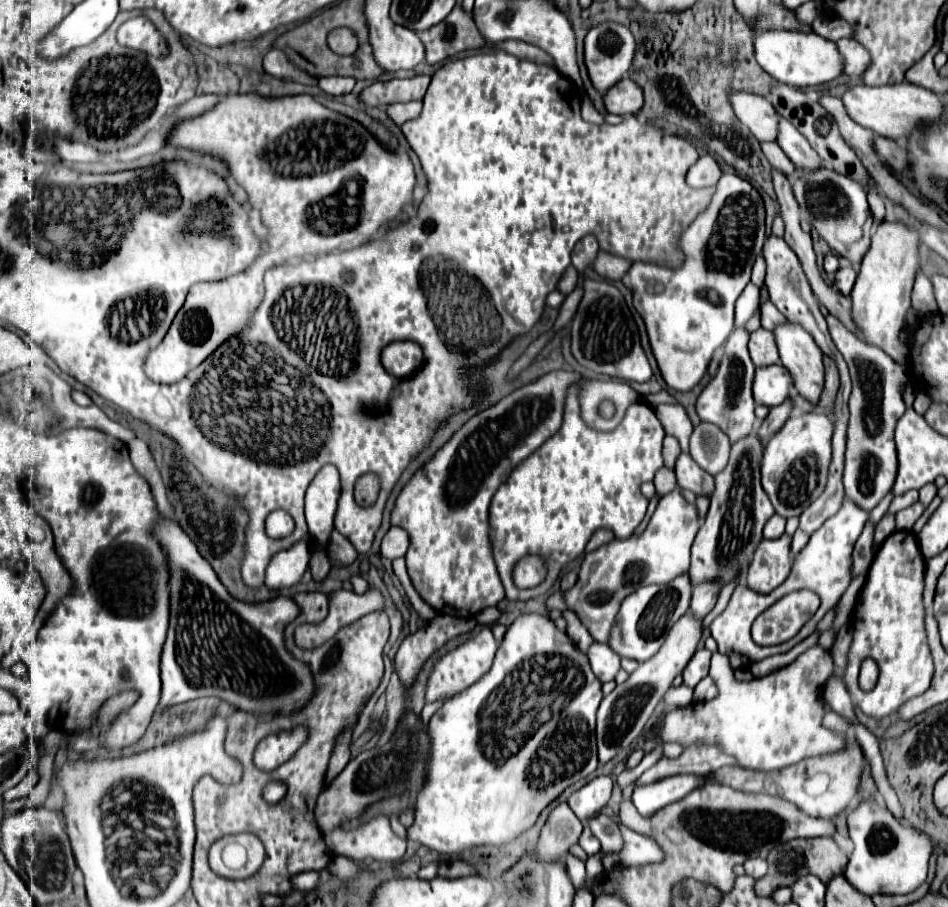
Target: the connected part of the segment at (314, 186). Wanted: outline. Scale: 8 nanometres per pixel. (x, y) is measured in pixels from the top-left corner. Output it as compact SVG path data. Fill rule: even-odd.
M228 94L210 112L178 124L172 130L168 142L174 146L206 150L224 156L230 166L232 178L246 188L250 196L250 204L254 208L260 208L262 222L270 230L270 236L266 238L268 248L252 264L252 268L270 268L288 262L288 258L300 258L304 254L314 254L314 256L324 252L328 254L340 248L340 244L352 242L358 236L374 238L374 234L386 222L392 222L396 220L396 216L402 214L404 204L412 204L412 192L416 186L414 164L408 158L408 154L388 150L358 120L322 106L318 100L314 100L308 94L270 98L270 100L260 98L258 94L244 94L244 96ZM348 180L358 180L360 186L360 212L356 226L340 234L316 232L310 222L310 208L322 202L324 198L330 198L336 192L340 192Z

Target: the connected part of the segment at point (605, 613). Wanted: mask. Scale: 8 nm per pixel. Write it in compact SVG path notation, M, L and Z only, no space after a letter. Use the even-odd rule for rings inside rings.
M674 488L660 498L648 528L640 536L630 536L626 540L616 538L600 546L598 550L586 554L576 586L564 592L568 610L574 610L578 614L580 622L588 628L596 642L608 642L612 624L616 624L616 614L626 596L636 592L640 586L668 584L676 576L688 572L690 546L694 542L696 532L696 506L684 500L680 488Z

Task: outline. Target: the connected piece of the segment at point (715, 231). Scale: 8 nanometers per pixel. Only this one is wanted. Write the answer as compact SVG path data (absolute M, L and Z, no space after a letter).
M722 174L708 208L678 238L684 264L668 268L656 262L634 262L624 276L622 282L634 294L634 308L646 322L652 352L670 388L692 390L702 380L714 350L730 336L735 302L750 282L754 258L762 254L764 240L760 194L738 174Z

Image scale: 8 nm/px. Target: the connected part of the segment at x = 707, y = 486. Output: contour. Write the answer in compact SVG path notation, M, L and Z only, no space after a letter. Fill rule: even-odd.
M680 454L676 462L676 480L678 486L684 490L692 490L696 496L710 498L714 492L714 476L710 476L706 470L702 470L690 454Z

